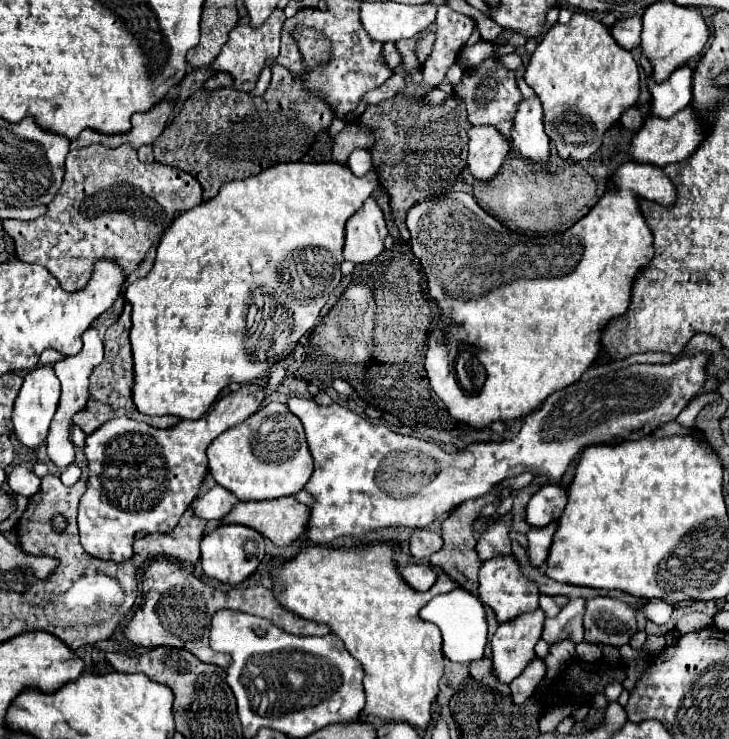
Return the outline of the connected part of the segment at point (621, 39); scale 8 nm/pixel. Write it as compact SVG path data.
M639 16L619 20L613 28L613 38L627 50L639 46L639 34L641 34L641 18Z

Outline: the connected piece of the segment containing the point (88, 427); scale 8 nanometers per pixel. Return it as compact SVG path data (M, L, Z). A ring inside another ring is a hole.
M125 302L125 308L119 316L119 320L105 332L103 344L105 344L105 352L107 358L101 366L95 368L95 372L91 374L91 388L89 388L89 400L87 406L77 412L73 416L73 424L81 426L81 430L85 434L91 434L93 430L97 430L103 422L113 420L117 416L127 416L145 424L151 424L155 428L169 428L175 426L179 422L177 416L147 416L141 414L133 402L133 354L131 354L131 342L129 342L129 330L131 330L131 304Z

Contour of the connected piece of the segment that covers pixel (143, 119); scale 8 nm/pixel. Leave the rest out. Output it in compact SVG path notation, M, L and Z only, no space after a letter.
M177 88L169 90L169 94L153 106L153 110L137 112L131 118L131 130L125 134L97 134L95 130L83 130L77 140L71 142L71 148L83 148L89 144L103 144L109 148L117 148L121 144L131 144L133 148L141 148L143 144L151 144L167 126L171 114L171 100L177 96Z

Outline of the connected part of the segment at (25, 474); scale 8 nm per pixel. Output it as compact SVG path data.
M15 466L15 468L9 472L7 482L9 482L9 486L11 486L11 490L13 490L15 494L21 494L21 496L31 498L31 496L39 490L39 482L41 482L41 480L39 480L31 470L27 470L27 468L23 468L23 466Z

